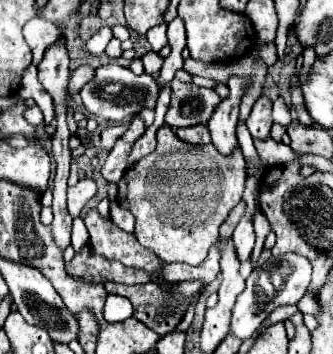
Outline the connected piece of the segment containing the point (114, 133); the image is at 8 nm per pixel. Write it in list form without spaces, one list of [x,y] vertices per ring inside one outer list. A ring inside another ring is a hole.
[[[129,124],[121,126],[115,126],[115,127],[108,127],[105,129],[101,134],[101,146],[104,149],[108,149],[109,151],[114,147],[117,139],[120,137],[120,134],[123,134],[127,128],[129,127]]]

